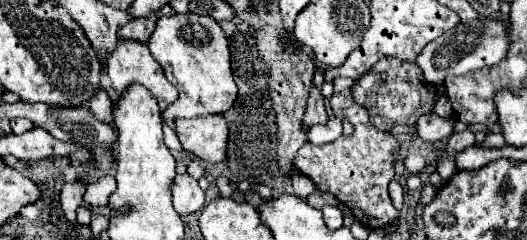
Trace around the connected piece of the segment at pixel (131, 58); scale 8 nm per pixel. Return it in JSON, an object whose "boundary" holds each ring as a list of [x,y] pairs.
{"boundary":[[[119,40],[117,50],[115,50],[115,52],[109,56],[109,60],[107,60],[107,76],[111,78],[111,86],[113,86],[115,94],[119,94],[119,96],[121,96],[121,94],[125,92],[125,88],[127,88],[129,84],[133,84],[133,82],[145,86],[145,88],[153,94],[153,98],[159,102],[161,112],[163,112],[171,102],[177,100],[177,88],[165,78],[165,74],[161,72],[161,66],[157,64],[157,60],[151,56],[149,48],[147,48],[145,44],[141,44],[141,42],[133,42],[133,40],[121,42],[121,40]]]}

